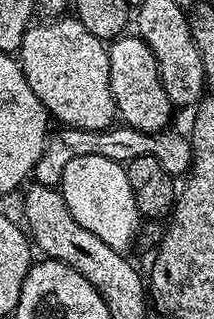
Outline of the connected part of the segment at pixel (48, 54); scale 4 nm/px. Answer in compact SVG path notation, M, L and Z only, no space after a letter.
M49 17L40 23L34 22L25 30L25 36L21 42L21 50L19 52L19 62L21 65L21 72L27 77L27 85L31 85L31 89L35 92L35 97L39 97L39 101L44 105L46 111L54 120L58 119L58 124L66 127L78 127L84 131L107 131L110 127L118 122L119 116L117 113L117 106L115 105L115 97L111 93L111 65L109 64L109 48L106 40L100 39L94 33L88 32L87 27L80 23L76 17Z

